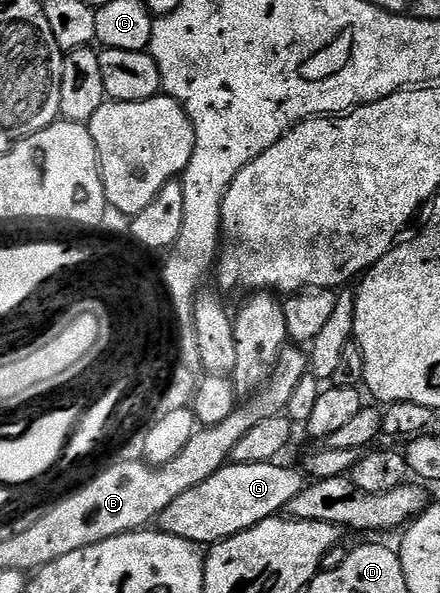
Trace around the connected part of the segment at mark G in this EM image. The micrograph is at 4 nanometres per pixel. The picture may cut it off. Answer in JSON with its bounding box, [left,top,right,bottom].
[160,461,307,547]

